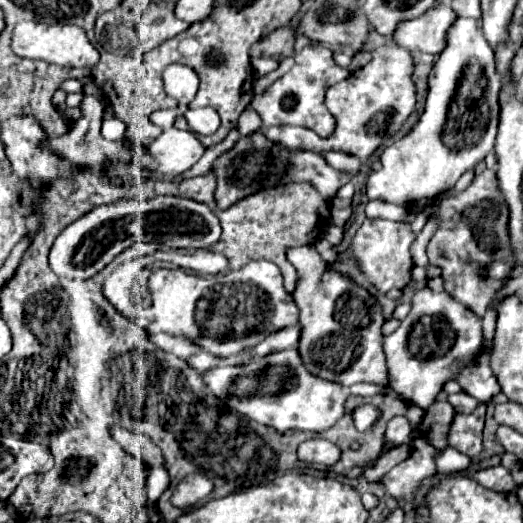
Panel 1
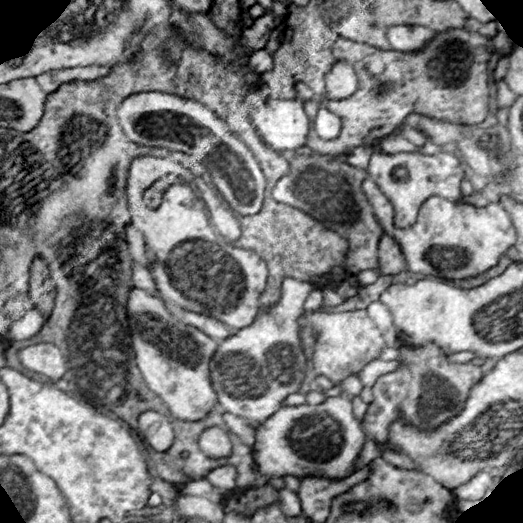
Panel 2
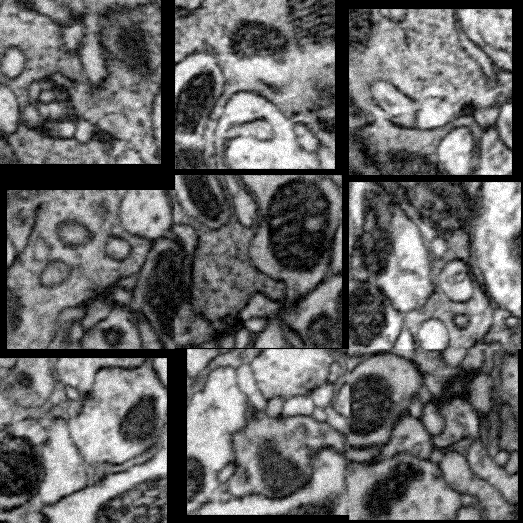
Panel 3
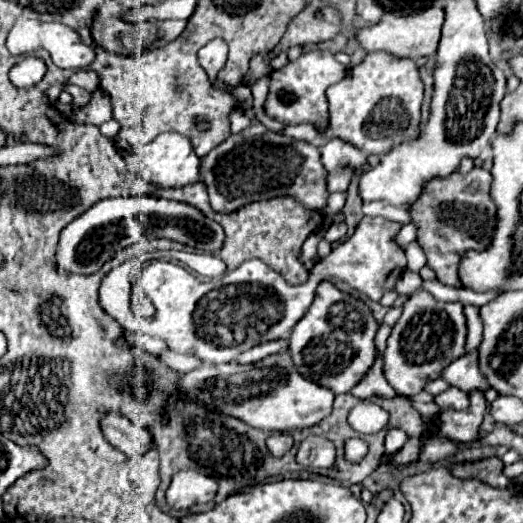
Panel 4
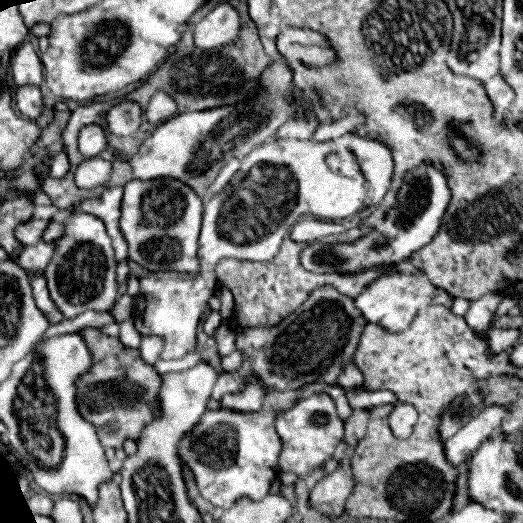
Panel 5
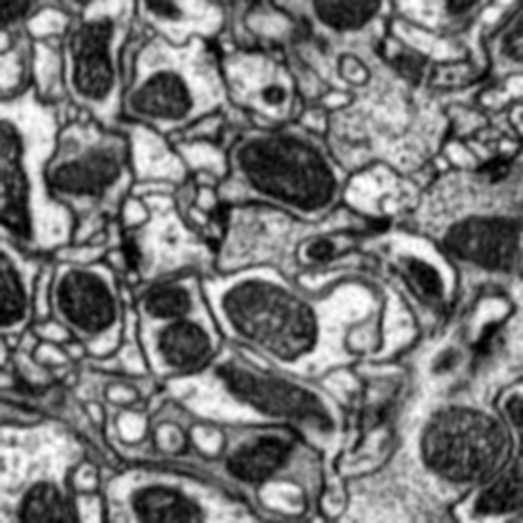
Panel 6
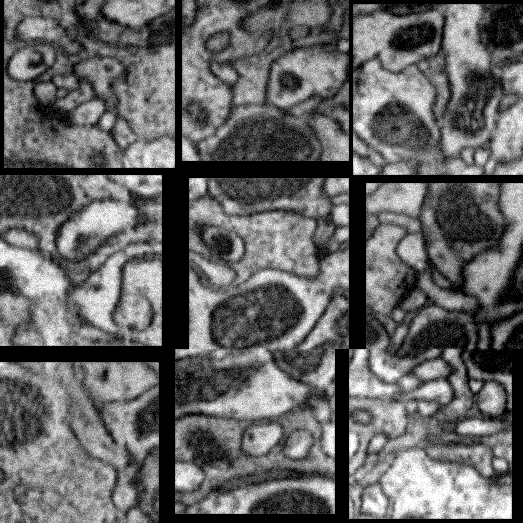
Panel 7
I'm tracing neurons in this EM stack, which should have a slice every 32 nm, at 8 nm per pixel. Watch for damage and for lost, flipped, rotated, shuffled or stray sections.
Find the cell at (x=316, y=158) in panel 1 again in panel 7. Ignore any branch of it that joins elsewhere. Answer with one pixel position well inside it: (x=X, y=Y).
(x=260, y=150)

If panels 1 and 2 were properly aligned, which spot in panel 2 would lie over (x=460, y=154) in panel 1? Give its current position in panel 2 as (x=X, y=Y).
(x=474, y=338)

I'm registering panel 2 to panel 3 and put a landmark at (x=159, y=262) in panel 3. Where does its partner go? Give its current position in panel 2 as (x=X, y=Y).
(x=313, y=165)

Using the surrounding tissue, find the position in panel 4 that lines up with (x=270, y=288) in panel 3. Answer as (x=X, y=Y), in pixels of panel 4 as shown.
(x=292, y=271)

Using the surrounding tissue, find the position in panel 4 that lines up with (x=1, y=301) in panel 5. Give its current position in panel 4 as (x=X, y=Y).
(x=510, y=350)

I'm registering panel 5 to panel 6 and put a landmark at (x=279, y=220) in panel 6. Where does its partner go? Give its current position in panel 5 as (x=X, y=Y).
(x=291, y=296)

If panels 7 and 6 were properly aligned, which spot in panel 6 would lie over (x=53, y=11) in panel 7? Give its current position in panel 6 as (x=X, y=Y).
(x=519, y=68)

